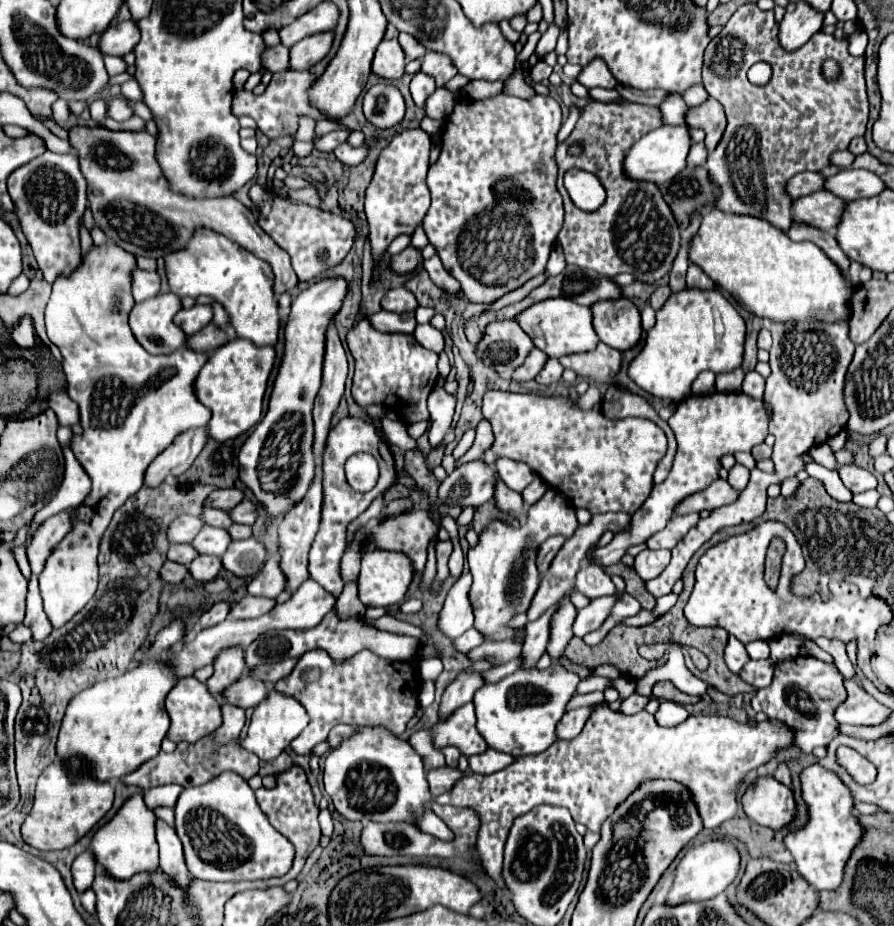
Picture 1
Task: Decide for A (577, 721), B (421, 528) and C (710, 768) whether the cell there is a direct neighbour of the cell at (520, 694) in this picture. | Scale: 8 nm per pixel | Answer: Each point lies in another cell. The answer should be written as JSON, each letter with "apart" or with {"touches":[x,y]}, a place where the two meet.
{"A":{"touches":[556,726]},"B":"apart","C":{"touches":[538,753]}}

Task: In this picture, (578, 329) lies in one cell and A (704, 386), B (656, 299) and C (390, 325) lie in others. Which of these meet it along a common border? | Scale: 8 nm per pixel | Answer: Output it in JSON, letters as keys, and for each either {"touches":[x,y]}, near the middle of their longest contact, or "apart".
{"A":"apart","B":"apart","C":"apart"}

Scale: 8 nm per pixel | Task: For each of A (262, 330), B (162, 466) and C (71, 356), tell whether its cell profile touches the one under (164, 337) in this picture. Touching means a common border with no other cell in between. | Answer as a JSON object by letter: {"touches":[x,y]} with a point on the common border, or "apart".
{"A":{"touches":[176,295]},"B":"apart","C":{"touches":[141,344]}}

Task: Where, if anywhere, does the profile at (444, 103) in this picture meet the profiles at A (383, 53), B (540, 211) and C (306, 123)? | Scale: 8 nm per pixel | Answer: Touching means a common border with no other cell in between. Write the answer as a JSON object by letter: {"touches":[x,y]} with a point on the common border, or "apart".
{"A":"apart","B":{"touches":[452,109]},"C":"apart"}

